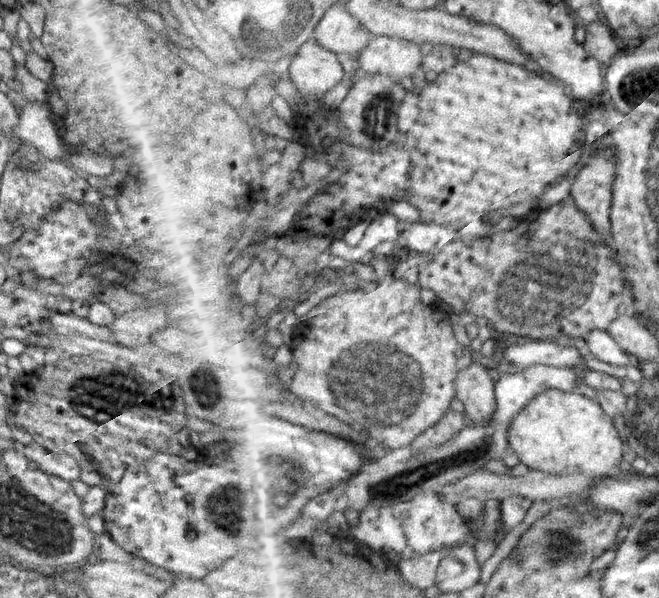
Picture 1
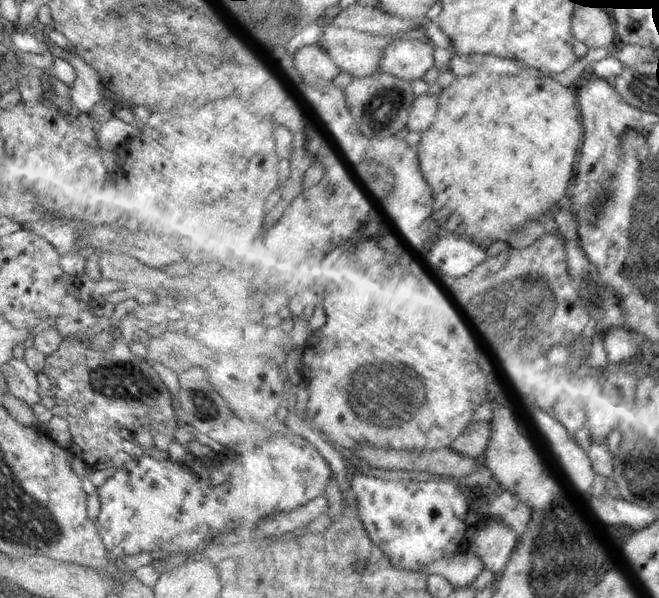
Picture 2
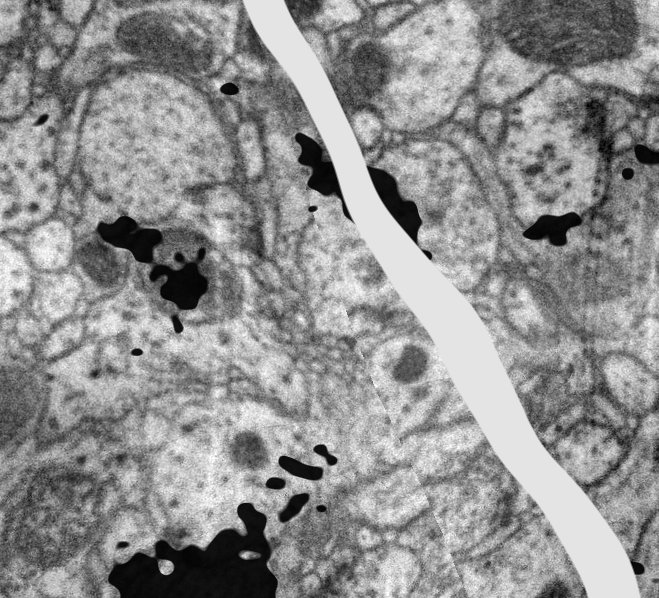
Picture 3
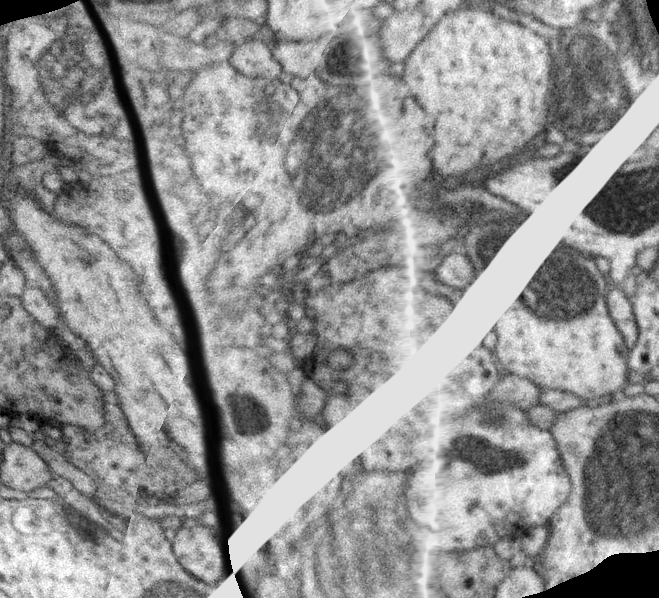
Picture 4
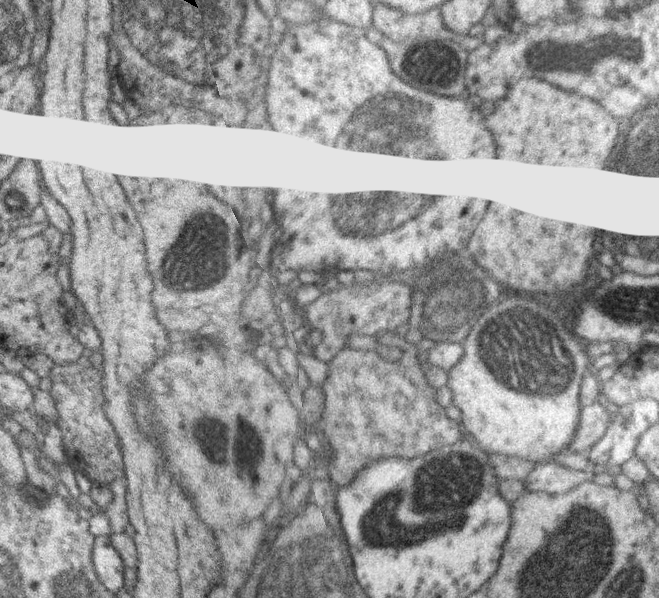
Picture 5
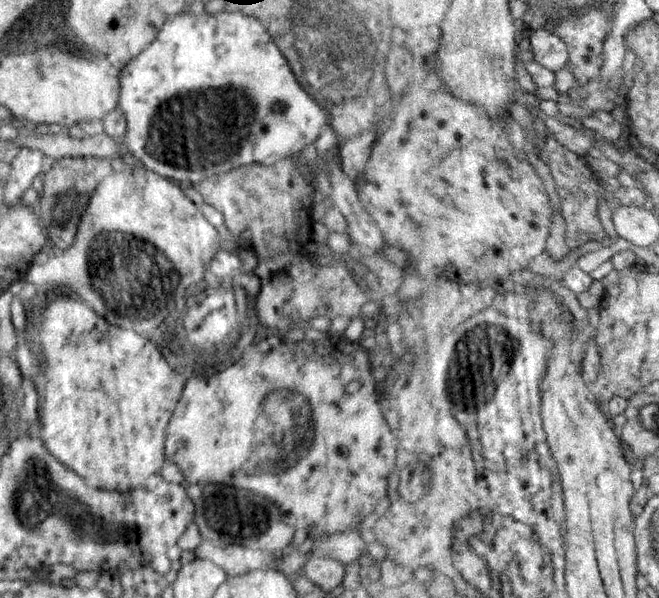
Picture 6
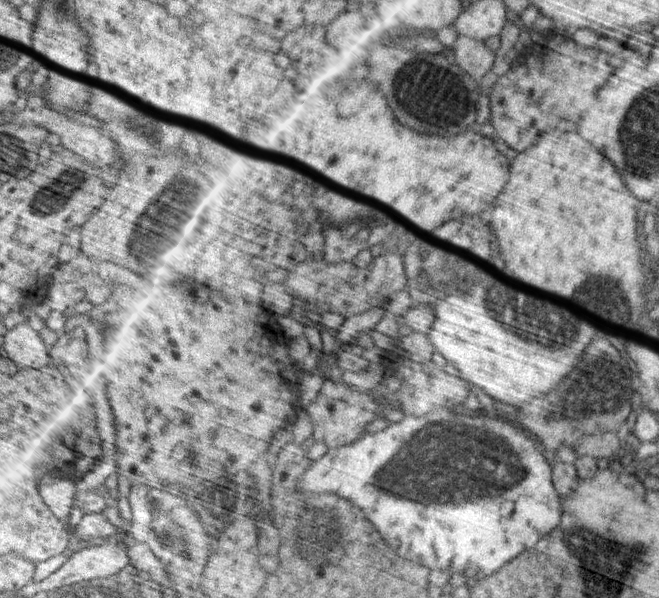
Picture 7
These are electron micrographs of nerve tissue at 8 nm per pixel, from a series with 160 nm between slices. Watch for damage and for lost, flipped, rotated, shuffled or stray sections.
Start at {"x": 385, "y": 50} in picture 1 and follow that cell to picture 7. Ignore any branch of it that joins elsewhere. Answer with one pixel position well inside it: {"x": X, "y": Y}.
{"x": 487, "y": 17}

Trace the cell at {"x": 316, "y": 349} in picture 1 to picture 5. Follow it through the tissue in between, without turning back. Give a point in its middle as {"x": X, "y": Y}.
{"x": 374, "y": 408}

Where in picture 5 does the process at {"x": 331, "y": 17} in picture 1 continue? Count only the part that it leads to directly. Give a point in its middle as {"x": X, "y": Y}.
{"x": 396, "y": 25}

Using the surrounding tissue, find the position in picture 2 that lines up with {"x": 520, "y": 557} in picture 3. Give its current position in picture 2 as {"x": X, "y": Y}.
{"x": 52, "y": 475}

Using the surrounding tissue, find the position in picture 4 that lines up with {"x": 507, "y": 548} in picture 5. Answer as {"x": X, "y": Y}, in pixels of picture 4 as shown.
{"x": 578, "y": 473}

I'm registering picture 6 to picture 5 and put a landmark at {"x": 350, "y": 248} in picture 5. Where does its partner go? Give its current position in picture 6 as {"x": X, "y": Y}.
{"x": 307, "y": 362}

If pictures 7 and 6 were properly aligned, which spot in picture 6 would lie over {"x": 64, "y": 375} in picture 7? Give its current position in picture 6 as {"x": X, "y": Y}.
{"x": 590, "y": 211}

